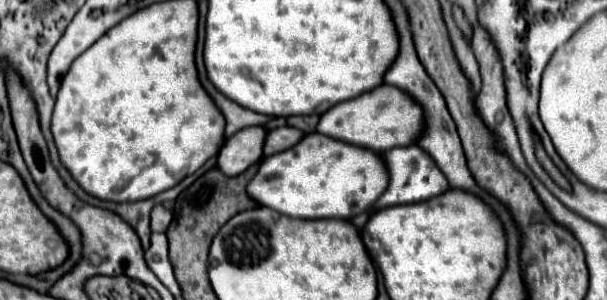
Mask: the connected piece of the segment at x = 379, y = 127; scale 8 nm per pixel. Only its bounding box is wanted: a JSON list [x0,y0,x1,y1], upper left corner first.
[316,85,420,151]

